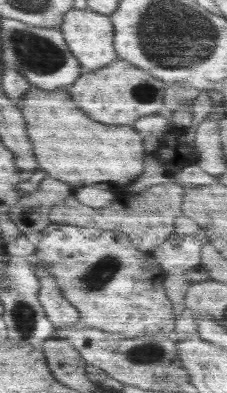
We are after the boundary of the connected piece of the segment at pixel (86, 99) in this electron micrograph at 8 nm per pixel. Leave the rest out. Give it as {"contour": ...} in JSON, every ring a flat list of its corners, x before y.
{"contour":[[116,60,105,68,94,71,84,71,76,83,68,86,68,93,76,101,76,105,92,117,94,121,106,125,130,125,141,117,165,111,164,89,169,85,156,79,150,72,146,72,126,60]]}

